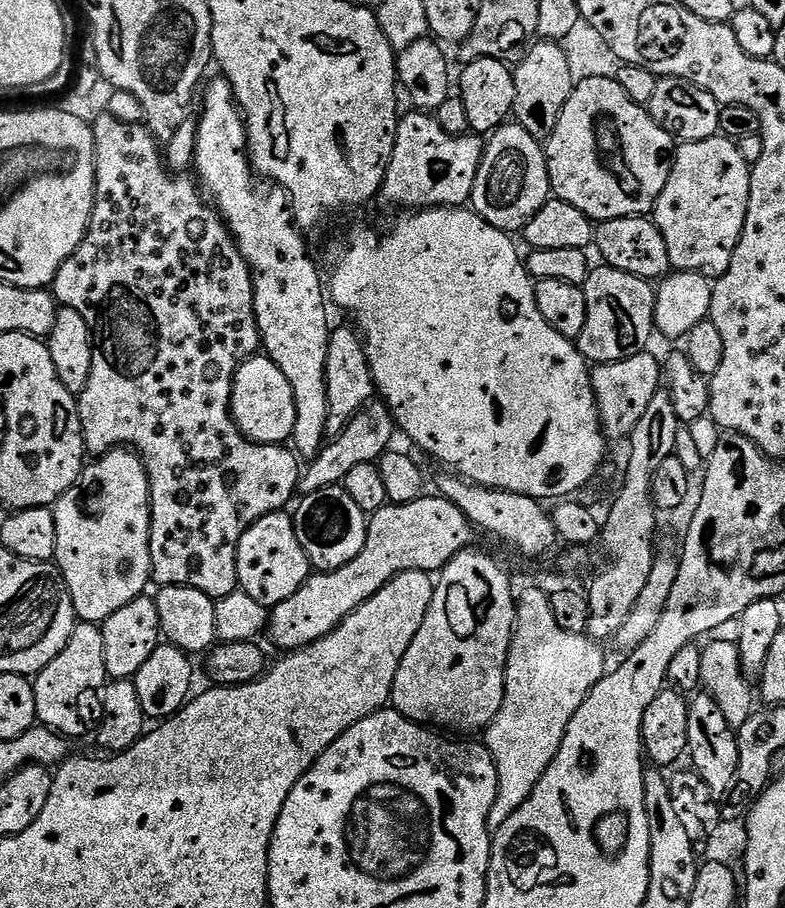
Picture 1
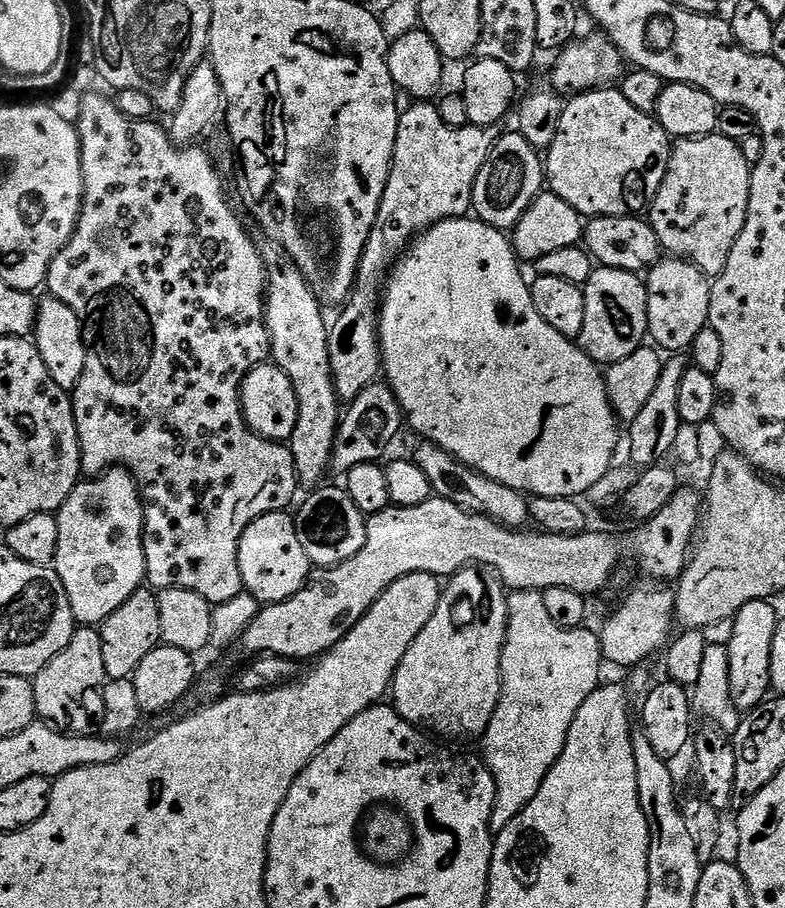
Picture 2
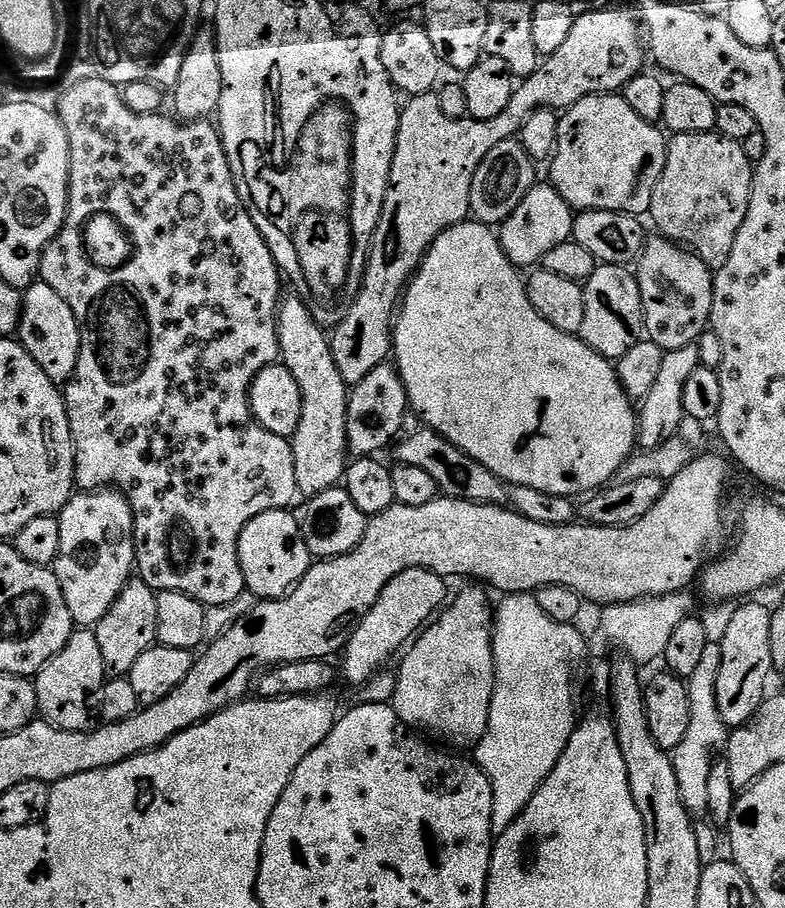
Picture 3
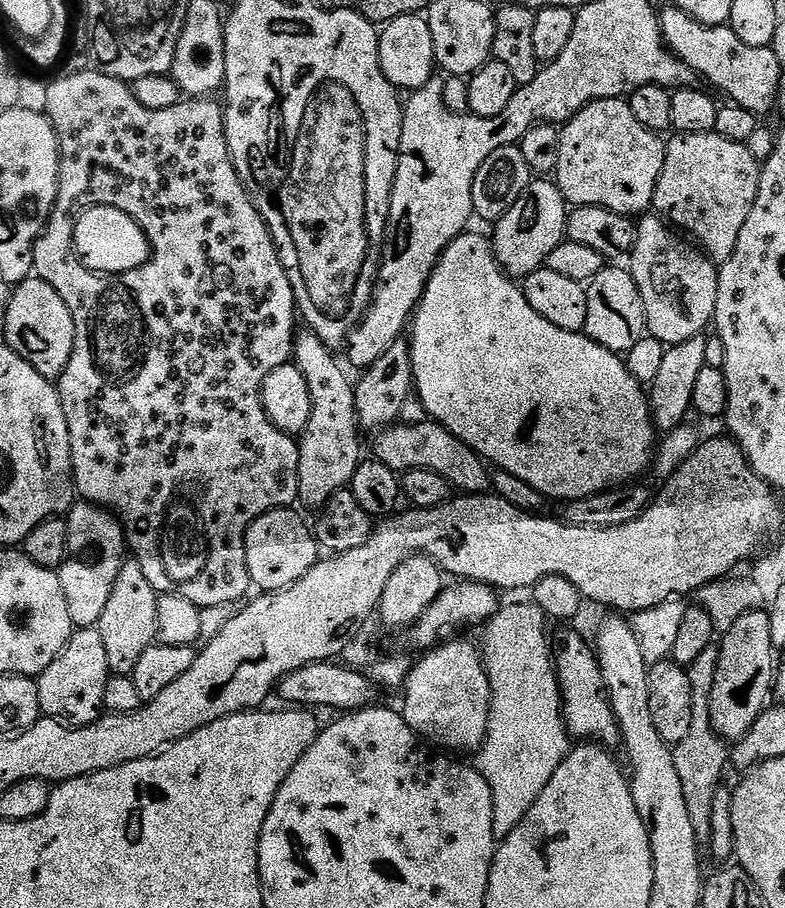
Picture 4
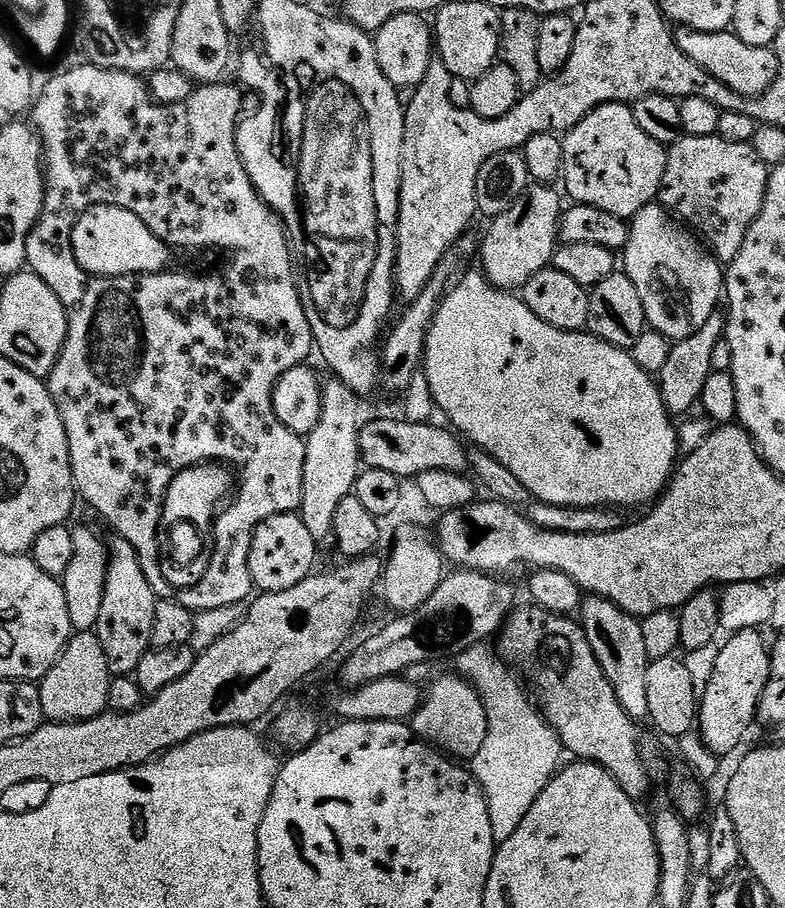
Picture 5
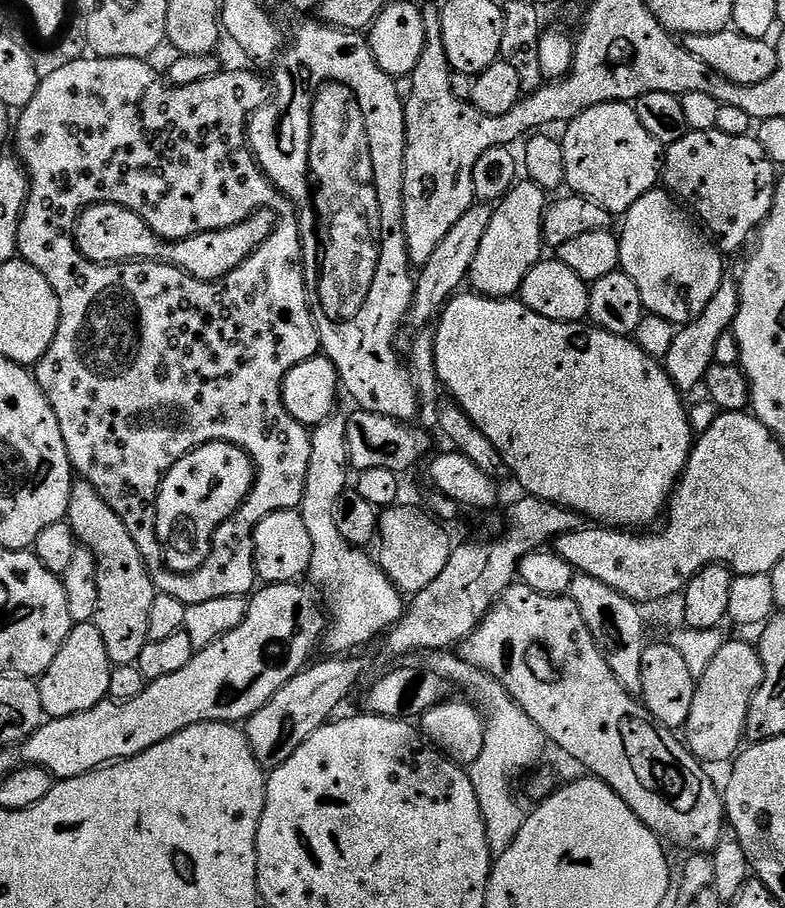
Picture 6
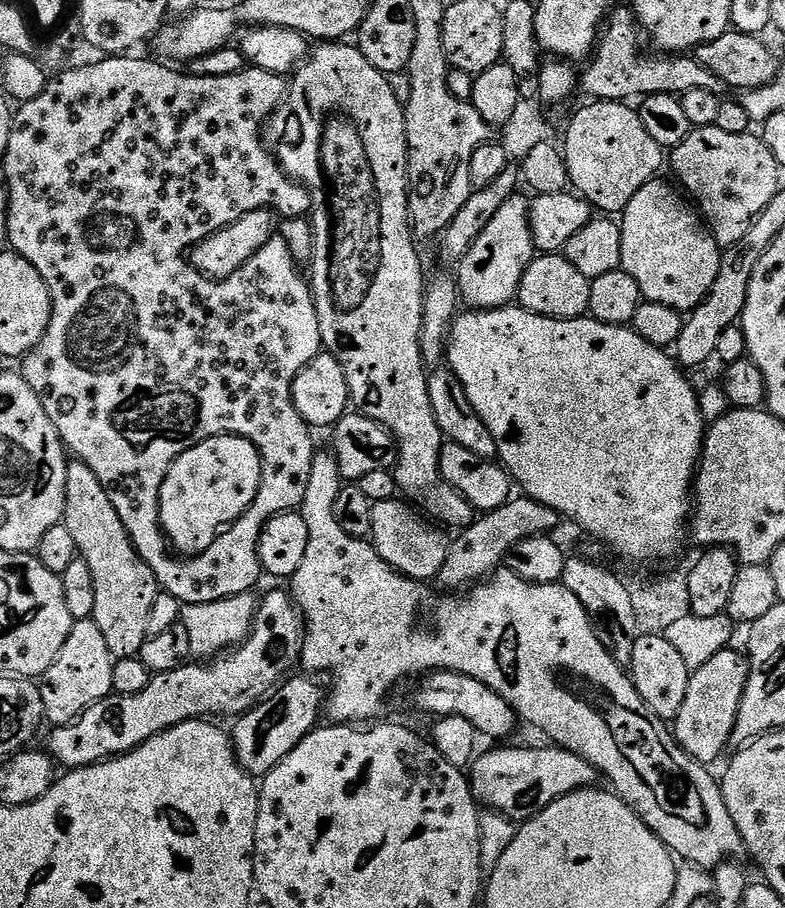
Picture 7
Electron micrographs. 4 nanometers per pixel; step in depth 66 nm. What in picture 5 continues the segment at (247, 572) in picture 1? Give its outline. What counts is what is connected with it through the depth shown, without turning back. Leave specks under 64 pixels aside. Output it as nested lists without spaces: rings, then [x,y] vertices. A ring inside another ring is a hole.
[[[280,512],[277,516],[267,516],[256,525],[250,536],[248,565],[253,585],[261,593],[281,592],[290,586],[298,586],[298,582],[313,575],[317,567],[316,548],[317,540],[310,530],[306,530],[306,522],[299,515]]]

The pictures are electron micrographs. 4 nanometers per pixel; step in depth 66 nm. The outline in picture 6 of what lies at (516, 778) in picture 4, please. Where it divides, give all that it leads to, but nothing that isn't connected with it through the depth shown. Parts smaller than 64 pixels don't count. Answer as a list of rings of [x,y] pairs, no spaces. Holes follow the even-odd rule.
[[[441,650],[421,655],[418,666],[422,670],[430,670],[430,674],[438,674],[453,685],[462,684],[470,688],[477,696],[477,701],[484,700],[483,707],[492,714],[487,717],[484,730],[482,754],[467,769],[470,782],[474,786],[474,794],[478,794],[478,802],[482,810],[482,822],[486,822],[486,842],[490,846],[493,857],[500,856],[510,850],[510,842],[518,838],[518,830],[522,830],[526,808],[515,800],[516,788],[512,785],[512,772],[520,772],[523,768],[532,768],[544,756],[546,741],[542,730],[522,710],[514,697],[494,679],[489,672],[476,668],[465,661],[464,657],[452,650]]]

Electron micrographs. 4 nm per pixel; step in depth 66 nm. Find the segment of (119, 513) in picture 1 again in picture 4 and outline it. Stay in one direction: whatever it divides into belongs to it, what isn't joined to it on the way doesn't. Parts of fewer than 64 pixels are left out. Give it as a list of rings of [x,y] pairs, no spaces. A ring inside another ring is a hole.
[[[76,502],[66,513],[68,521],[68,556],[58,569],[62,582],[62,594],[66,594],[66,610],[70,610],[70,618],[76,628],[94,628],[102,618],[102,610],[106,610],[106,602],[110,600],[110,590],[116,581],[120,568],[126,559],[126,541],[124,526],[107,508],[99,507],[91,502]]]

